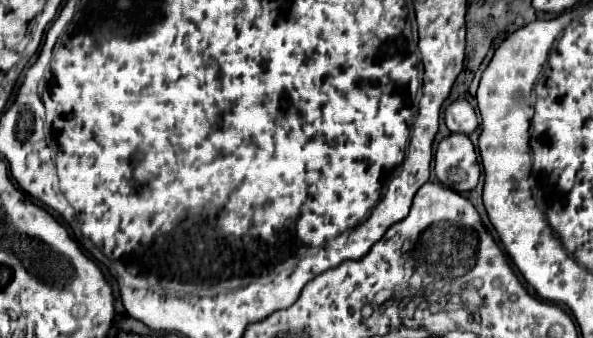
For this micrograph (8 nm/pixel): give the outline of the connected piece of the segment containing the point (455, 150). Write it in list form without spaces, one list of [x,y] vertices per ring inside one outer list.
[[[449,134],[439,142],[435,150],[435,174],[455,192],[469,192],[477,186],[481,166],[467,134]]]

